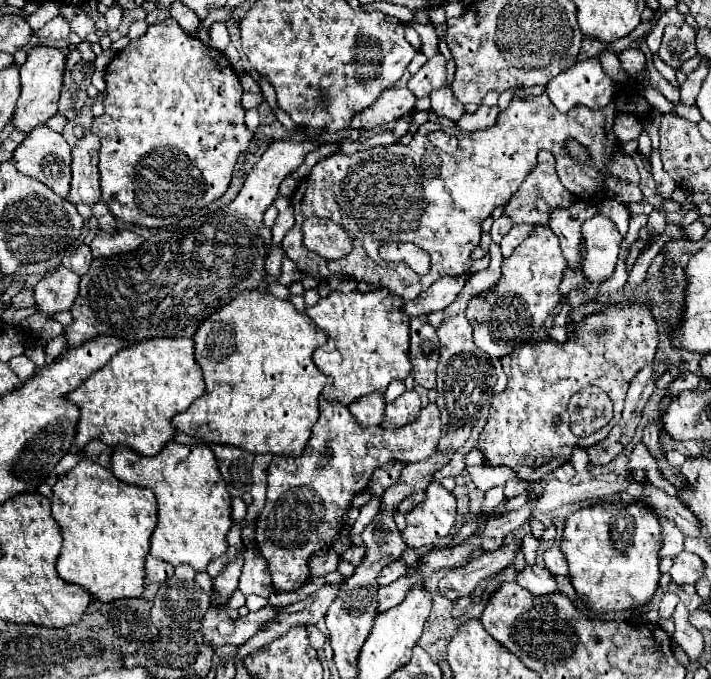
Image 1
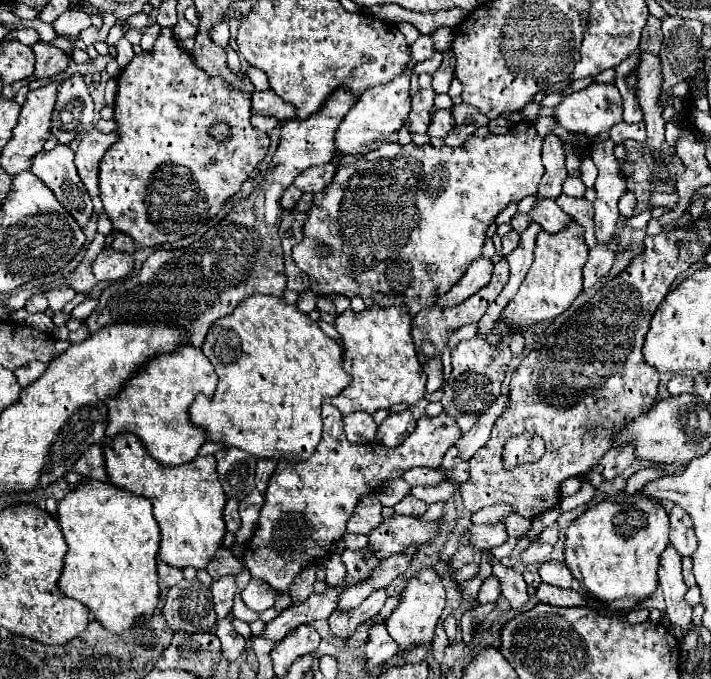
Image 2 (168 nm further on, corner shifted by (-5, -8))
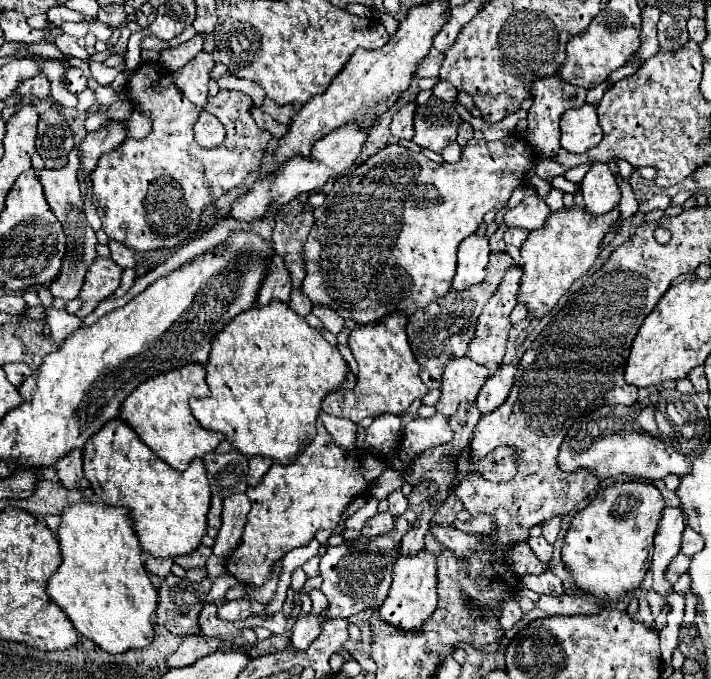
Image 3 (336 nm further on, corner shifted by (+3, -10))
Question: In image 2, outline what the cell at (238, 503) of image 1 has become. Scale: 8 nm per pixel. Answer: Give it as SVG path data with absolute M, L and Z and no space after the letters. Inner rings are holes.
M229 498L223 510L223 518L225 518L225 526L229 532L239 530L239 512L237 512L237 500Z

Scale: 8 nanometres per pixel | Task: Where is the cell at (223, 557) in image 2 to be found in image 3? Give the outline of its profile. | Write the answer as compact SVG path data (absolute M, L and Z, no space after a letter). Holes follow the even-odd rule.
M199 546L195 552L191 552L191 554L187 554L187 556L175 558L175 562L177 562L179 566L183 566L185 570L191 570L191 568L205 568L205 564L207 564L207 560L209 560L211 554L213 554L211 548Z

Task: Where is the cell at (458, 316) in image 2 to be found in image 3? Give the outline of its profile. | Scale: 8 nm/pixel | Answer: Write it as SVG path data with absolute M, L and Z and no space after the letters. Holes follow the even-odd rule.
M491 252L489 274L481 284L467 288L467 292L447 292L443 298L431 302L427 308L417 310L409 318L409 324L407 324L409 344L413 348L415 360L419 362L419 376L430 390L440 388L442 385L445 352L449 352L453 358L467 354L467 348L471 342L471 332L475 332L475 320L477 320L481 308L489 300L489 296L495 292L495 288L499 286L501 278L505 274L505 268L509 268L513 262L515 260L507 252L501 252L501 254Z

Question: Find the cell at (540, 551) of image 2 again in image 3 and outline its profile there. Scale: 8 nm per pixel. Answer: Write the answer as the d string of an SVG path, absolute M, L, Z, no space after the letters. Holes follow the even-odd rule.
M539 536L539 538L529 538L529 546L531 546L531 550L535 552L535 556L537 556L541 562L547 562L547 560L551 558L553 546L551 546L543 536Z

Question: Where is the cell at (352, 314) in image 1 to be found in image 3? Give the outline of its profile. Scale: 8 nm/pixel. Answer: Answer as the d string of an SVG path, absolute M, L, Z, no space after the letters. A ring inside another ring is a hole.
M394 312L384 316L379 322L371 322L365 326L357 324L351 330L349 348L359 364L357 384L349 392L347 390L329 392L321 402L321 408L325 412L353 420L357 424L367 416L377 416L385 412L401 416L415 398L423 398L429 392L429 388L419 378L419 364L413 358L411 346L407 342L405 326L407 326L407 316Z

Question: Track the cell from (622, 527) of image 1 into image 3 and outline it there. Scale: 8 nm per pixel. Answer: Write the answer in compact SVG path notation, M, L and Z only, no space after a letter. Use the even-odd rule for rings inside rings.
M617 484L601 490L587 508L579 510L573 516L561 548L563 566L571 574L577 588L593 594L601 602L621 600L641 586L651 564L649 558L653 536L665 508L663 496L653 484Z

